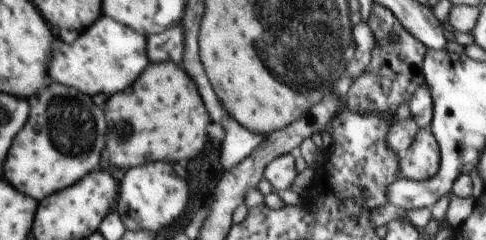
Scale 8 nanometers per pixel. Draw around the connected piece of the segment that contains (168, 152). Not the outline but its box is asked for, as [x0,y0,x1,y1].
[107,62,209,168]

